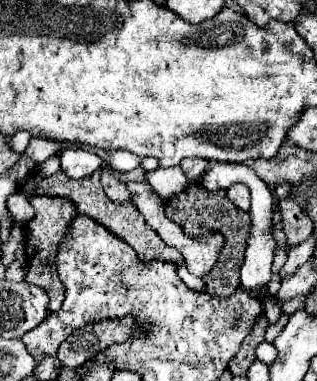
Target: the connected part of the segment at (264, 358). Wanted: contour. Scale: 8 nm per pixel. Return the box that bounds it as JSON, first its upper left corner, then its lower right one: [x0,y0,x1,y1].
[256,342,278,364]

